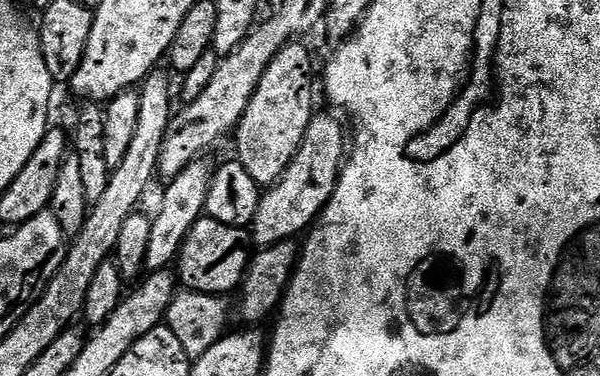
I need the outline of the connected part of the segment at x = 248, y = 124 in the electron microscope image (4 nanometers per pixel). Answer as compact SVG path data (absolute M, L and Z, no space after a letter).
M298 40L287 43L268 64L248 108L232 134L232 139L238 145L236 160L260 188L269 188L282 179L316 113L314 62L300 43Z

